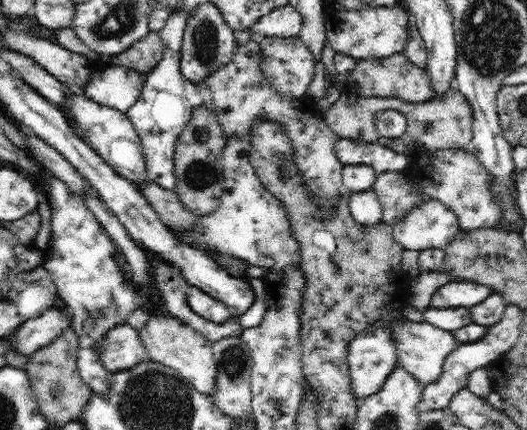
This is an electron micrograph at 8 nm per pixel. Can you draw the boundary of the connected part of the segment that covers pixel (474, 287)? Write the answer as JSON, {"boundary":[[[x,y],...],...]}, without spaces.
{"boundary":[[[449,280],[447,284],[440,286],[432,295],[430,306],[433,308],[464,308],[479,304],[485,297],[494,291],[482,284]]]}

